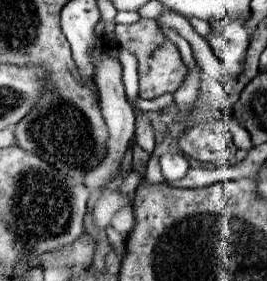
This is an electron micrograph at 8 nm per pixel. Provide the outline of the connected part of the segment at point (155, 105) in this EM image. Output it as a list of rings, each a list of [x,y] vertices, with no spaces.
[[[161,95],[157,99],[144,100],[140,96],[135,99],[137,108],[144,112],[159,111],[165,109],[169,103],[173,103],[173,95]]]

